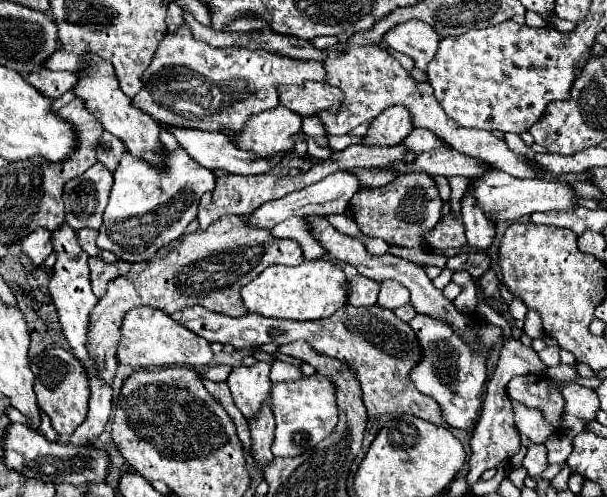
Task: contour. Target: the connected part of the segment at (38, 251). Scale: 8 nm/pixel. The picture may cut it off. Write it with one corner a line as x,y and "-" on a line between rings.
34,230
24,238
22,250
32,258
34,266
44,262
52,254
52,230

